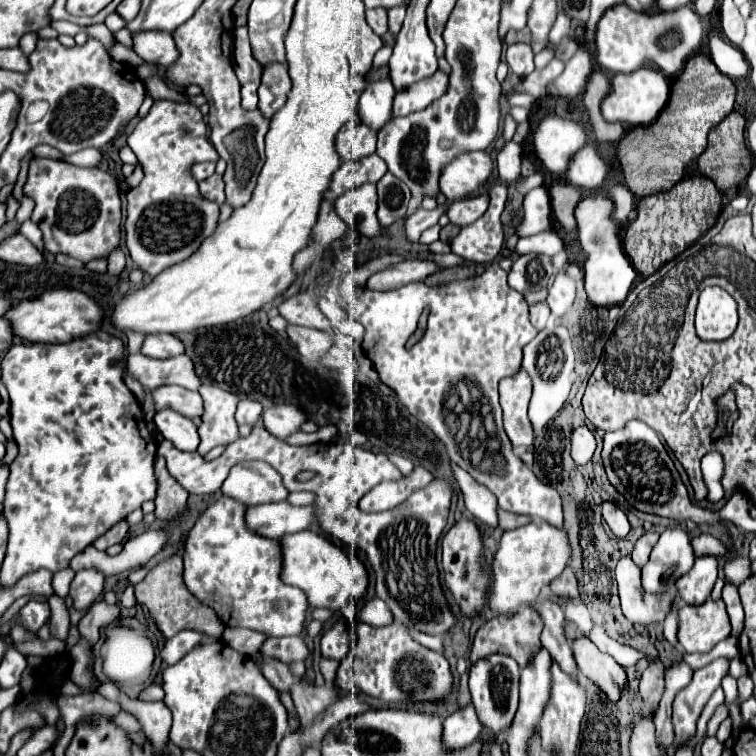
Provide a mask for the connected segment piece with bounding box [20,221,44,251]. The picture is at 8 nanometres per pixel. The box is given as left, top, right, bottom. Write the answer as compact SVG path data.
M24 221L22 227L20 227L20 233L22 233L30 243L34 243L40 251L44 249L44 245L42 245L42 231L38 229L36 223L32 223L32 221Z

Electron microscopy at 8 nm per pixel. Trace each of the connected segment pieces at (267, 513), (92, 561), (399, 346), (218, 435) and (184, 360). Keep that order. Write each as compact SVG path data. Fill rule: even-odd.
M286 501L252 505L244 519L250 531L278 539L286 533L298 533L314 527L314 507L294 507Z
M150 529L150 531L146 531L146 533L138 535L138 537L128 539L124 543L124 549L118 555L114 555L114 557L110 557L110 555L98 551L96 547L88 545L88 549L84 549L82 555L76 555L74 561L70 561L70 567L74 571L96 567L106 577L122 573L122 571L128 571L128 569L132 571L136 567L142 567L156 553L160 553L160 549L164 549L166 539L168 539L168 533Z
M492 263L482 275L454 279L436 287L408 283L391 292L362 287L360 293L372 297L362 301L358 321L366 329L362 349L376 365L380 381L392 387L396 399L436 433L458 467L496 495L500 509L562 527L558 491L542 483L512 453L510 439L502 427L498 383L518 373L522 347L538 333L528 319L528 304L523 295L508 287L506 271ZM426 307L430 309L428 329L412 349L404 349Z
M202 385L200 395L204 399L204 415L198 427L202 439L198 453L206 455L212 447L238 439L238 425L234 419L238 399L236 395L214 385Z
M142 353L128 355L126 371L138 379L150 391L162 385L180 385L198 391L200 379L194 373L192 359L188 355L178 355L172 359L152 359Z

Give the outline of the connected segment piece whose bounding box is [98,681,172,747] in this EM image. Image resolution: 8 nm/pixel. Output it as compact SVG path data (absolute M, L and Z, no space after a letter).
M106 681L98 689L98 693L110 701L120 703L122 711L130 713L136 717L140 723L144 735L158 747L162 747L168 739L170 725L172 725L172 713L164 701L132 701L124 691L120 691L114 683Z

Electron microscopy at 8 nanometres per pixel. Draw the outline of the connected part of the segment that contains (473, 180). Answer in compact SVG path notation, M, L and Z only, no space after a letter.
M486 151L458 155L440 173L440 191L446 197L466 197L492 177L492 159Z

